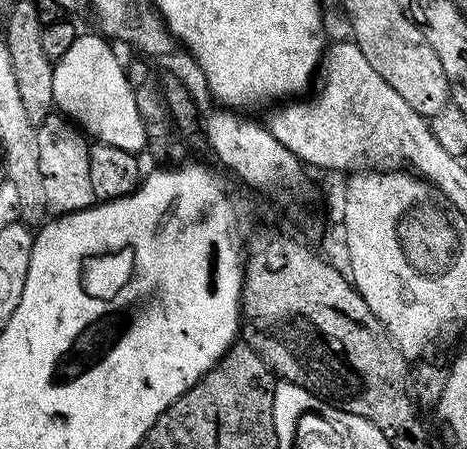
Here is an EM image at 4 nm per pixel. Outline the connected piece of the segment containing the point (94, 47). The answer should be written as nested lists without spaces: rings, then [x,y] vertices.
[[[76,34],[73,46],[66,51],[65,57],[54,60],[55,107],[92,140],[129,152],[142,152],[147,142],[145,125],[141,125],[141,113],[137,113],[135,88],[127,79],[124,64],[119,64],[115,56],[116,48],[102,34],[94,34]]]

